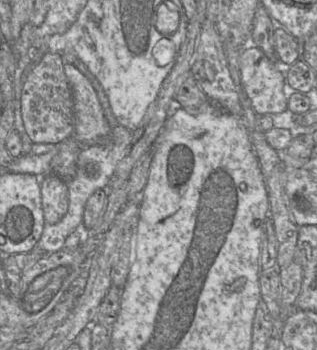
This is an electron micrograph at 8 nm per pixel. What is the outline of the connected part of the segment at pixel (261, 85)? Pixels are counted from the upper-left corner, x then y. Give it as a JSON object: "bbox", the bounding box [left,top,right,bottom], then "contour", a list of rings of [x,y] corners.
{"bbox":[240,44,289,116],"contour":[[[249,44],[240,55],[240,71],[242,87],[259,116],[279,114],[287,110],[289,89],[284,66],[270,60],[257,46]]]}

